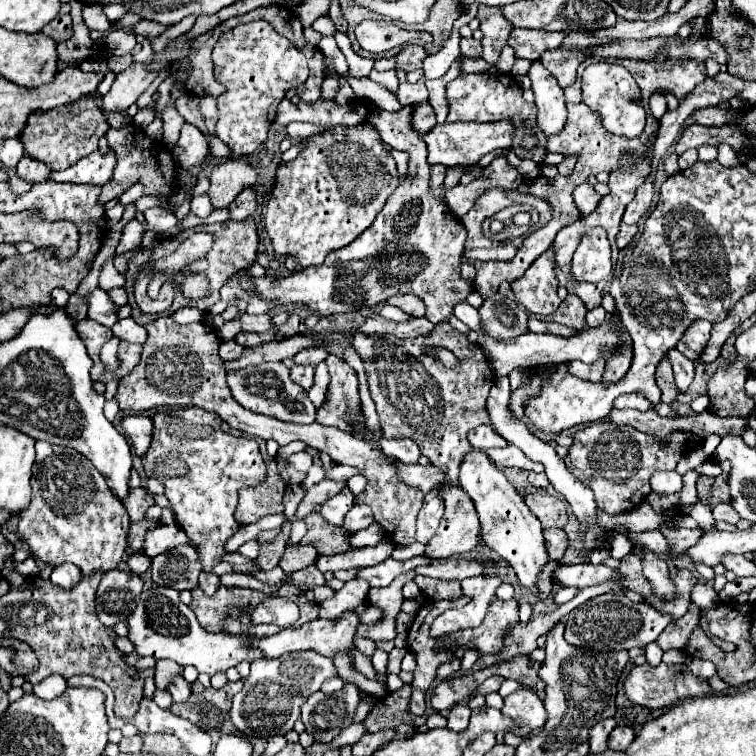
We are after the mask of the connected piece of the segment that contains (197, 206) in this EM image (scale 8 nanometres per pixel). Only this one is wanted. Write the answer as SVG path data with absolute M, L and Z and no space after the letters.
M207 194L195 196L195 198L191 200L191 212L193 212L195 216L199 216L199 218L207 218L207 216L213 212L213 206L211 206L211 202L209 202L209 196L207 196Z

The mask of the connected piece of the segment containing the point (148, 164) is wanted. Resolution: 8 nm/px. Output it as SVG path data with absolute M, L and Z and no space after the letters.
M129 124L125 128L109 128L107 140L117 154L117 170L111 182L103 186L101 202L109 202L115 196L121 196L131 184L141 182L145 186L145 194L163 194L161 206L169 208L169 196L173 194L175 180L177 180L177 170L175 170L171 152L161 142L149 142L149 138L145 138L145 132L135 124Z

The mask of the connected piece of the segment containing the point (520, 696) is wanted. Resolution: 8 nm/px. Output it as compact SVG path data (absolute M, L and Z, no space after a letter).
M517 690L511 696L507 696L501 712L513 718L517 726L521 726L519 736L527 736L535 728L541 728L547 720L547 710L543 702L531 690Z

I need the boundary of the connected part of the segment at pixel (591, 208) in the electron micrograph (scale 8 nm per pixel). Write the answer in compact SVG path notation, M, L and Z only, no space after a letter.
M589 184L577 186L575 192L573 192L573 198L575 198L575 204L577 204L577 208L579 208L581 218L587 218L591 212L595 212L595 208L597 208L599 202L601 202L601 196L599 196Z

